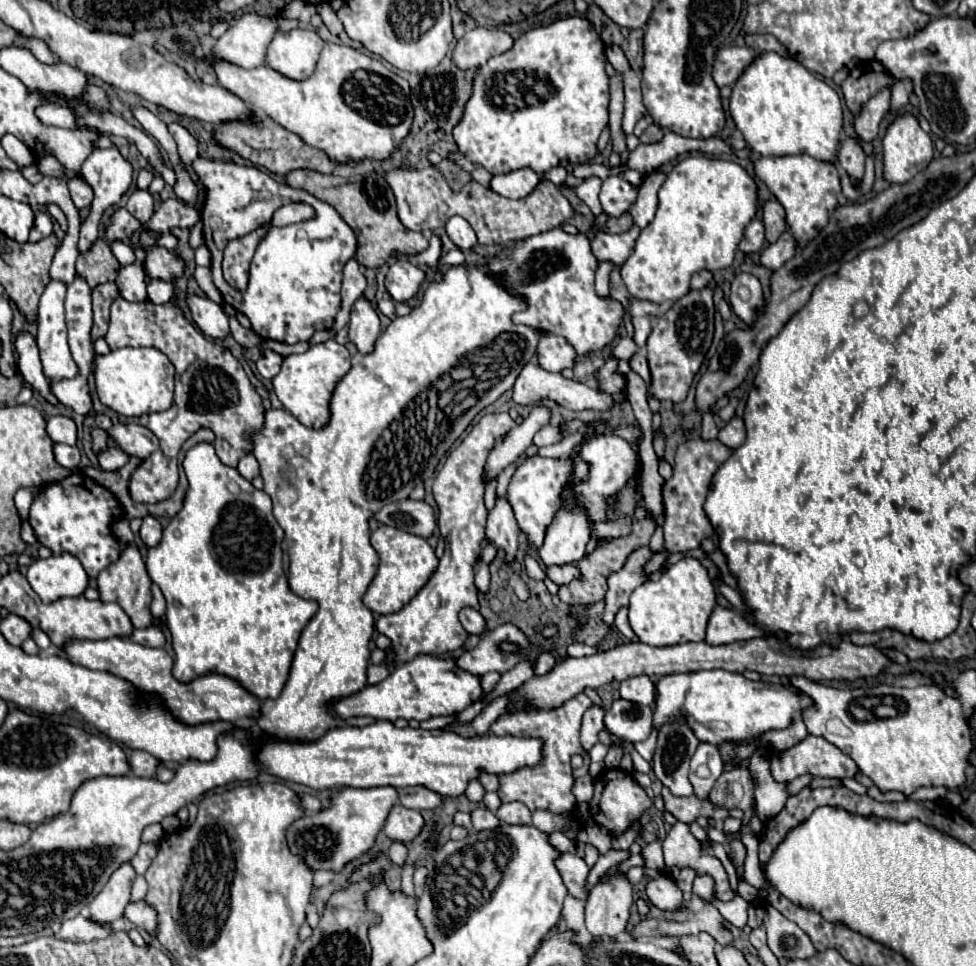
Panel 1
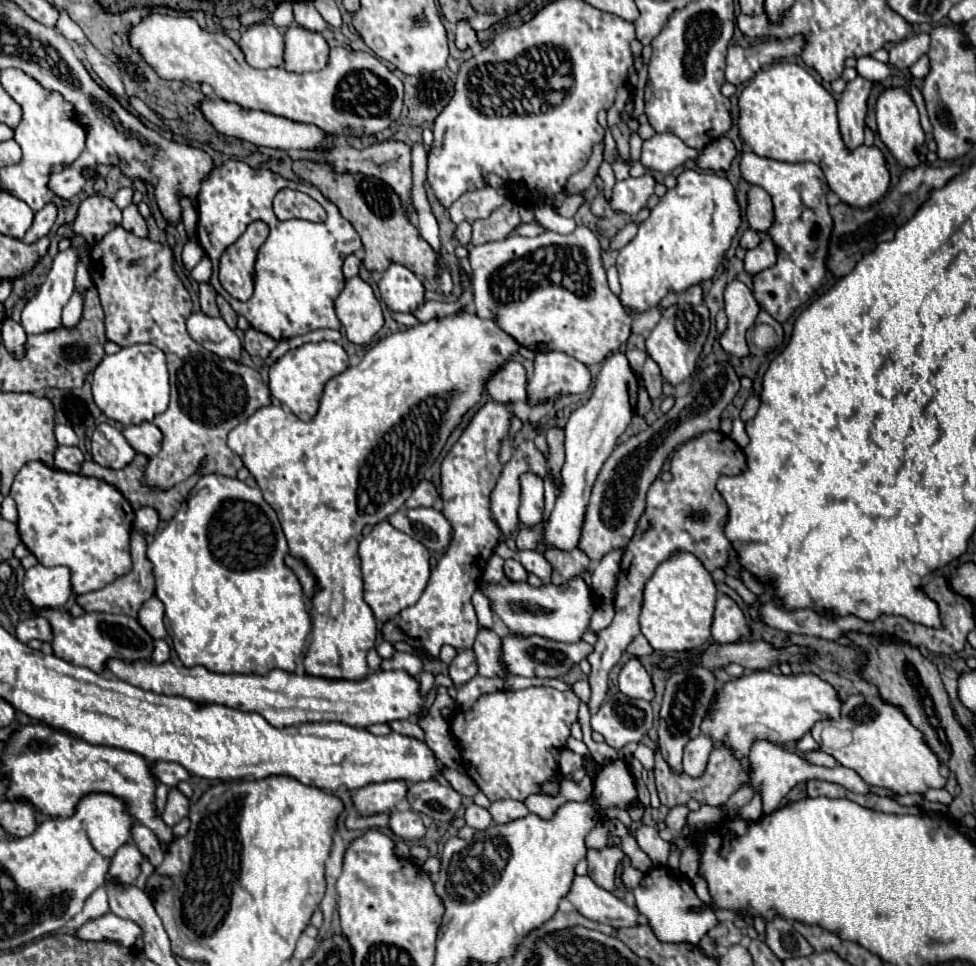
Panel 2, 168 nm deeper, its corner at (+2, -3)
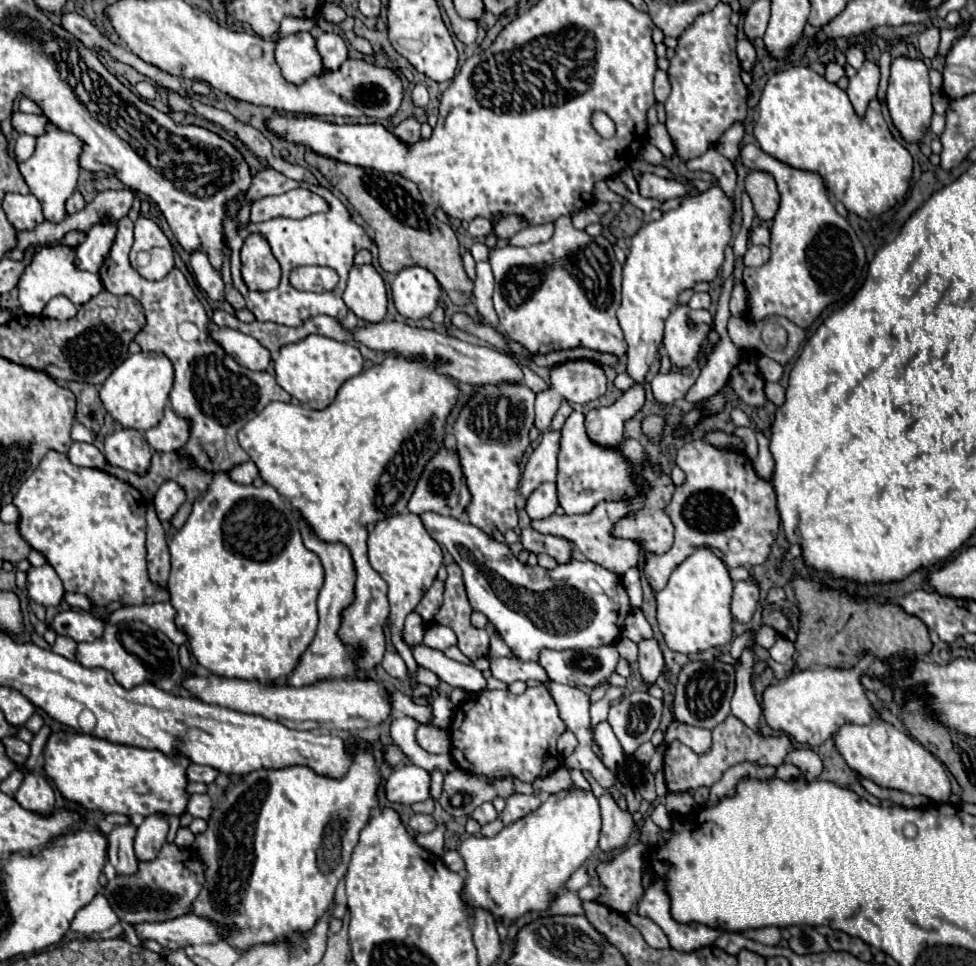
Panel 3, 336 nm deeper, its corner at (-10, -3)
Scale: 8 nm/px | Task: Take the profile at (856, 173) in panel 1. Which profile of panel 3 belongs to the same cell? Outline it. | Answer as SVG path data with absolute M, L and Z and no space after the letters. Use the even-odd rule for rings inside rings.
M866 61L862 69L850 79L846 93L850 97L850 103L854 105L856 115L862 117L866 113L868 103L876 99L878 83L880 83L880 69L872 61Z

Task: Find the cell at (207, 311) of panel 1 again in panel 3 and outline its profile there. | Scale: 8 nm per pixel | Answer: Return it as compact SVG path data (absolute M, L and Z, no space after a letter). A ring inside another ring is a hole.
M210 321L208 325L210 337L230 355L238 365L244 365L248 369L264 371L270 363L270 353L254 339L244 335L238 329L230 327L218 327L216 323Z

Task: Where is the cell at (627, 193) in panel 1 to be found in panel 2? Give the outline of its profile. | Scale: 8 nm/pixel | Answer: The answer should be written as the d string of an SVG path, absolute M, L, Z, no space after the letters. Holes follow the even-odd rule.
M646 173L638 179L628 177L624 181L618 181L614 185L614 195L612 195L610 207L614 211L624 211L628 215L634 215L646 205L648 197L654 193L654 185L656 185L656 179L650 173Z

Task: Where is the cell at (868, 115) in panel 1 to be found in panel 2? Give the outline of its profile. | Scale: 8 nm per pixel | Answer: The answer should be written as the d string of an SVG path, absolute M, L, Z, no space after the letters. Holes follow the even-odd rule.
M928 33L912 35L912 37L896 43L890 49L890 63L896 65L896 67L910 67L924 53L928 53L928 45L930 45L930 35Z

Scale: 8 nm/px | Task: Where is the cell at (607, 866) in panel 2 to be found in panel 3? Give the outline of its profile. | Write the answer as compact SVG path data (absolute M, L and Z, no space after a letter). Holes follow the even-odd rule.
M610 795L598 799L602 809L602 835L600 835L600 849L610 853L614 849L622 849L632 833L634 821L628 811L620 811Z

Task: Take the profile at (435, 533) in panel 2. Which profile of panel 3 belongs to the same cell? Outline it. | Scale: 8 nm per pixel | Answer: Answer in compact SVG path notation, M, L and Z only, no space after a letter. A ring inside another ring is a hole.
M422 513L420 515L426 531L430 537L442 545L454 561L460 565L464 573L464 585L470 599L472 609L484 613L488 617L490 627L494 627L506 641L506 645L512 649L512 653L520 659L532 659L538 661L540 649L590 649L600 645L610 645L616 641L616 637L622 631L624 619L630 613L630 603L626 589L622 587L622 581L616 573L592 563L592 561L572 561L568 565L558 565L554 571L542 569L542 567L528 567L522 565L516 557L512 557L508 545L498 543L496 539L488 537L484 531L474 527L472 523L456 517L446 517L438 513Z

